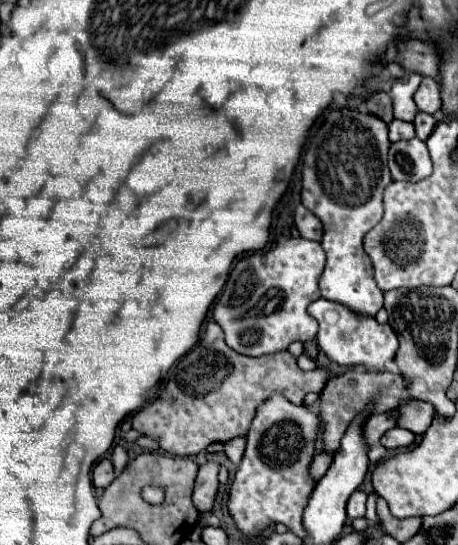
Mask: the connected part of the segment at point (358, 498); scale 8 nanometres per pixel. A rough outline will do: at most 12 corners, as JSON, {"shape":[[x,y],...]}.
{"shape":[[355,490],[347,502],[349,518],[365,516],[367,494]]}

